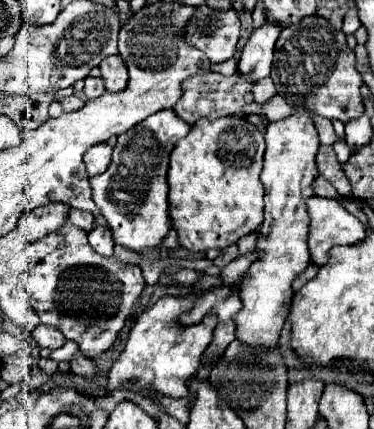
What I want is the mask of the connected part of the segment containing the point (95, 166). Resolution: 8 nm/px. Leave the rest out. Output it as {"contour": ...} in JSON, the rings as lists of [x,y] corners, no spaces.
{"contour":[[[108,143],[104,145],[94,145],[92,149],[88,149],[84,153],[84,163],[86,163],[86,171],[90,177],[100,175],[108,169],[110,165],[110,155],[112,155],[112,147]]]}

